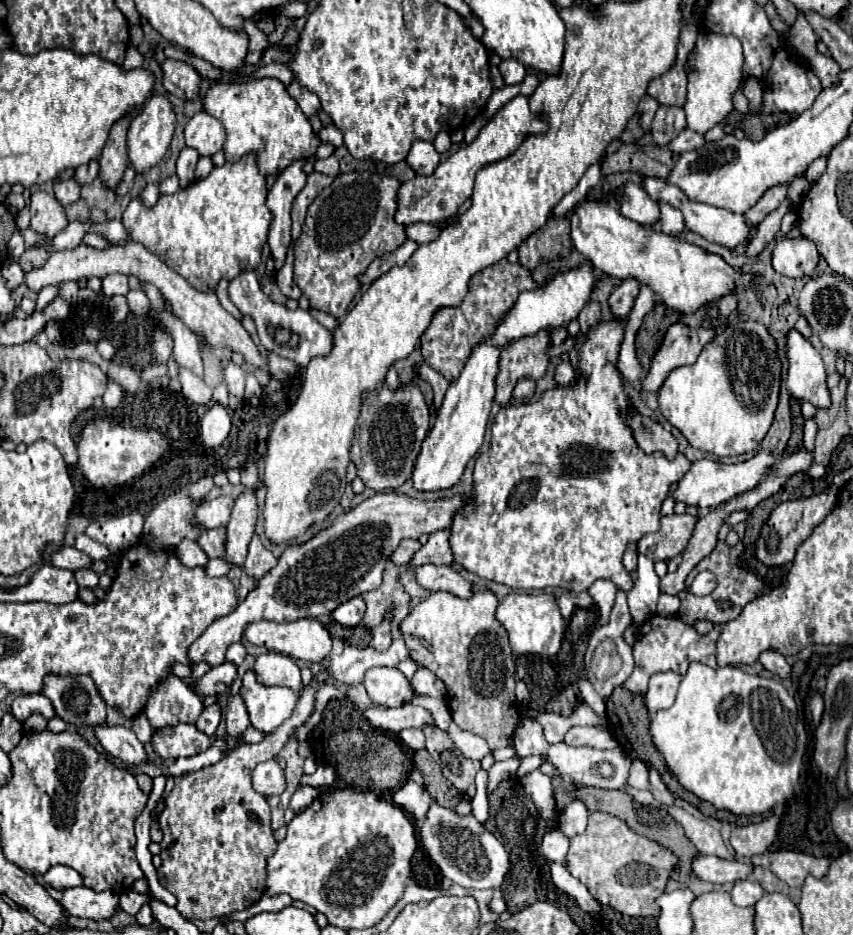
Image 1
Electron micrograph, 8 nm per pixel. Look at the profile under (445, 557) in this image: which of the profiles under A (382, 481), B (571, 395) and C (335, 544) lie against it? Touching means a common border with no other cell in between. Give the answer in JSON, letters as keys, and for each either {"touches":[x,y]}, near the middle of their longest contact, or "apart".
{"A":"apart","B":{"touches":[449,545]},"C":{"touches":[438,530]}}

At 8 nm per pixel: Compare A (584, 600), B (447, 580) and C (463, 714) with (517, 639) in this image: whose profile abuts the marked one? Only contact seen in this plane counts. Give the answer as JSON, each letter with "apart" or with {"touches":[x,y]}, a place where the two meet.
{"A":{"touches":[559,611]},"B":"apart","C":{"touches":[504,630]}}

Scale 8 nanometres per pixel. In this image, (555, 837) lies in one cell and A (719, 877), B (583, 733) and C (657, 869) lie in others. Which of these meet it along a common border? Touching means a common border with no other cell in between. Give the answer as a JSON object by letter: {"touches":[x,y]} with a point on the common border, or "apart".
{"A":"apart","B":"apart","C":{"touches":[567,851]}}

